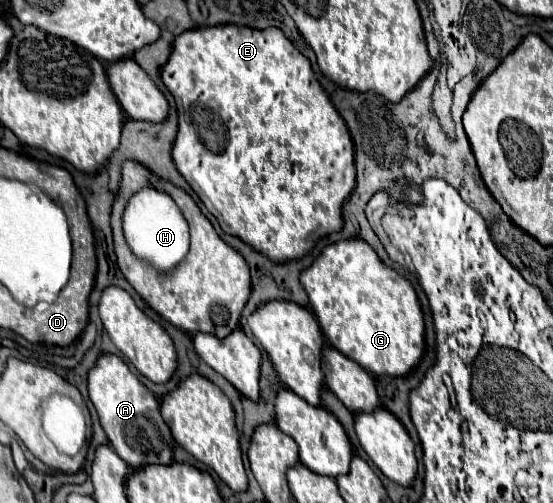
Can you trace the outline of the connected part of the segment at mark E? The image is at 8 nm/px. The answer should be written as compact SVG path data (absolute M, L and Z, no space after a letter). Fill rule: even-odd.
M219 24L219 26L193 28L189 32L183 32L173 42L173 52L165 68L161 70L161 78L163 78L163 84L169 88L169 92L175 94L175 104L179 114L179 132L173 144L175 166L181 172L181 176L187 180L187 184L195 190L195 194L201 198L205 208L217 218L225 234L241 238L243 242L253 246L257 252L267 256L271 262L287 262L287 260L303 258L321 236L341 230L343 226L341 208L355 188L355 162L353 162L351 134L347 130L345 120L335 110L329 96L323 92L321 84L317 82L309 60L285 38L285 34L279 28L255 30L247 26Z

